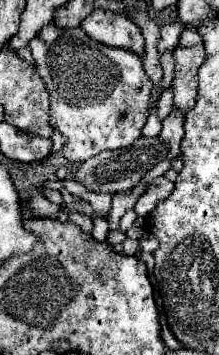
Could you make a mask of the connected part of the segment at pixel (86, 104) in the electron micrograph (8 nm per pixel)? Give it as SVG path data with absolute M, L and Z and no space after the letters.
M47 25L29 43L37 71L51 95L49 123L67 137L63 157L83 163L103 149L131 147L149 117L151 79L143 71L139 55L93 41L83 29L59 29Z

